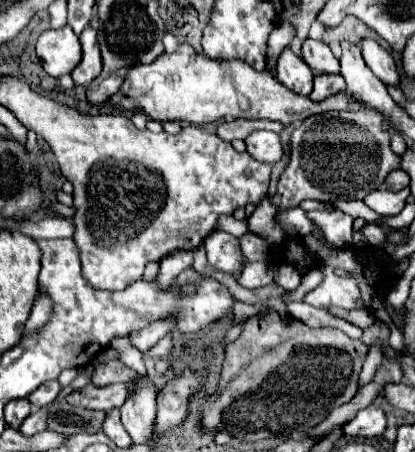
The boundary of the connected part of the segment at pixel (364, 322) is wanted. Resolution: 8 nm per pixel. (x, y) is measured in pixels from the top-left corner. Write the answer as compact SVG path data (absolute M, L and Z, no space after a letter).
M331 307L328 309L328 312L338 316L339 318L344 318L348 320L350 323L364 329L371 325L375 321L374 315L370 314L369 311L352 311L348 312L346 310L342 310L340 308Z

